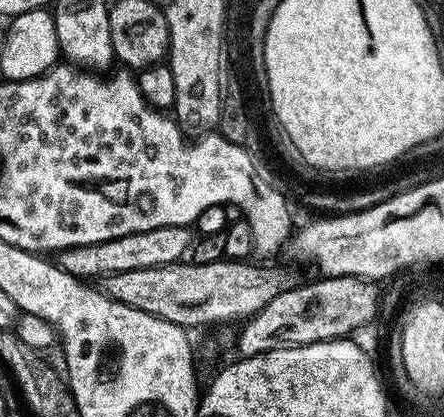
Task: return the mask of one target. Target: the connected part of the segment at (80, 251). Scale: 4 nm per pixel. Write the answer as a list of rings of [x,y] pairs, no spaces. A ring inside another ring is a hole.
[[[187,226],[150,228],[150,232],[134,232],[130,236],[122,236],[98,244],[66,248],[55,255],[54,261],[75,278],[100,280],[118,272],[134,272],[134,268],[154,268],[162,264],[181,261],[194,246],[191,233],[193,234],[193,231]]]

